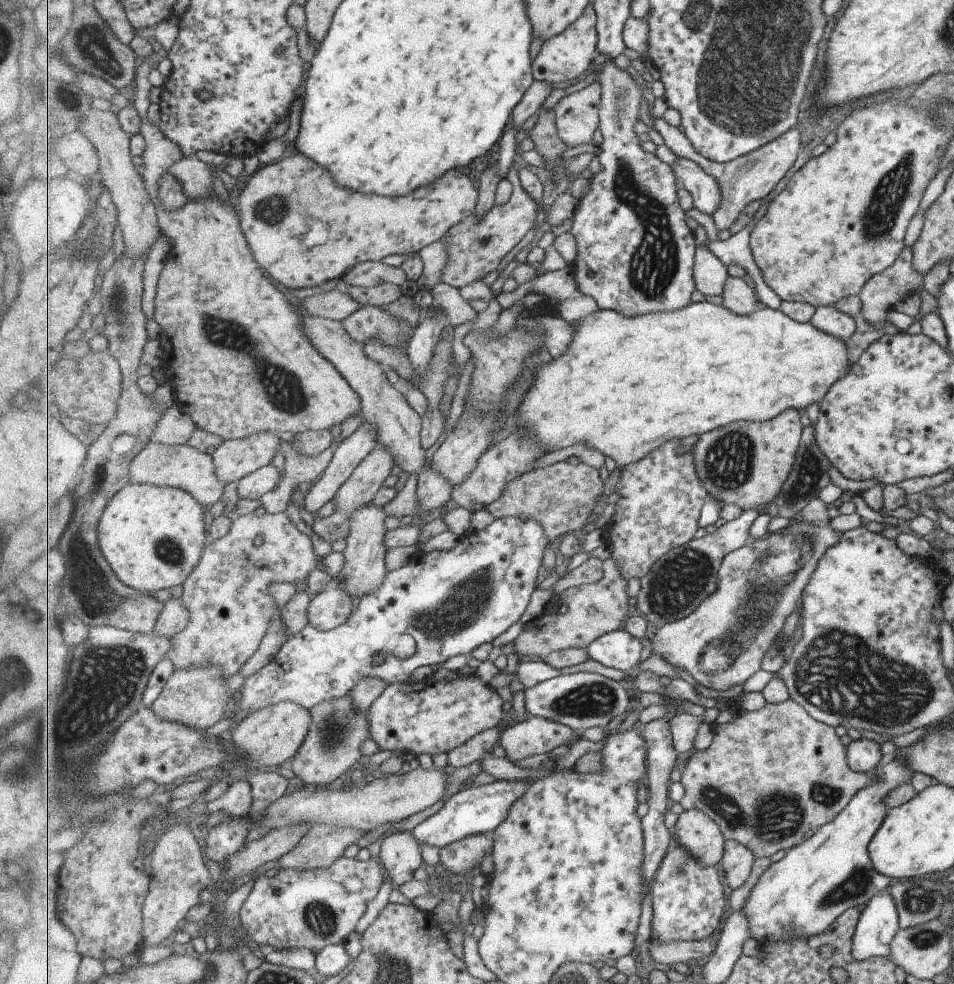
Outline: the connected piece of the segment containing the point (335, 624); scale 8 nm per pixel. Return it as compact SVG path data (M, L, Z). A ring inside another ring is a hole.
M337 584L320 593L311 604L309 625L323 631L333 631L349 622L354 616L354 600Z

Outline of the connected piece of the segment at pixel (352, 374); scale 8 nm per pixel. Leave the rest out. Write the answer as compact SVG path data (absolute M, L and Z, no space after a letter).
M307 315L303 331L313 341L313 345L337 365L350 384L357 389L363 400L363 416L365 420L377 427L379 444L389 449L397 461L396 465L402 470L417 474L417 497L421 502L418 515L429 514L432 517L431 512L438 514L441 506L453 498L454 486L433 466L434 455L422 448L422 434L420 434L422 432L422 416L412 408L406 395L394 388L394 383L390 382L382 364L367 354L366 345L347 331L343 321Z

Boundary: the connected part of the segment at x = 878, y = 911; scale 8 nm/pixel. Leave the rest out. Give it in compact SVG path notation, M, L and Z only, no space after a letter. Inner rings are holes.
M886 889L873 896L861 912L853 937L854 956L889 958L890 943L899 929L896 903Z

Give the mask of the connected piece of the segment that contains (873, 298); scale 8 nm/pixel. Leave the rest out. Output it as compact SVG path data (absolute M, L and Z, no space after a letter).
M904 247L894 264L871 276L864 290L857 294L861 300L861 315L876 329L882 328L888 310L922 288L922 278L913 267L912 247Z

